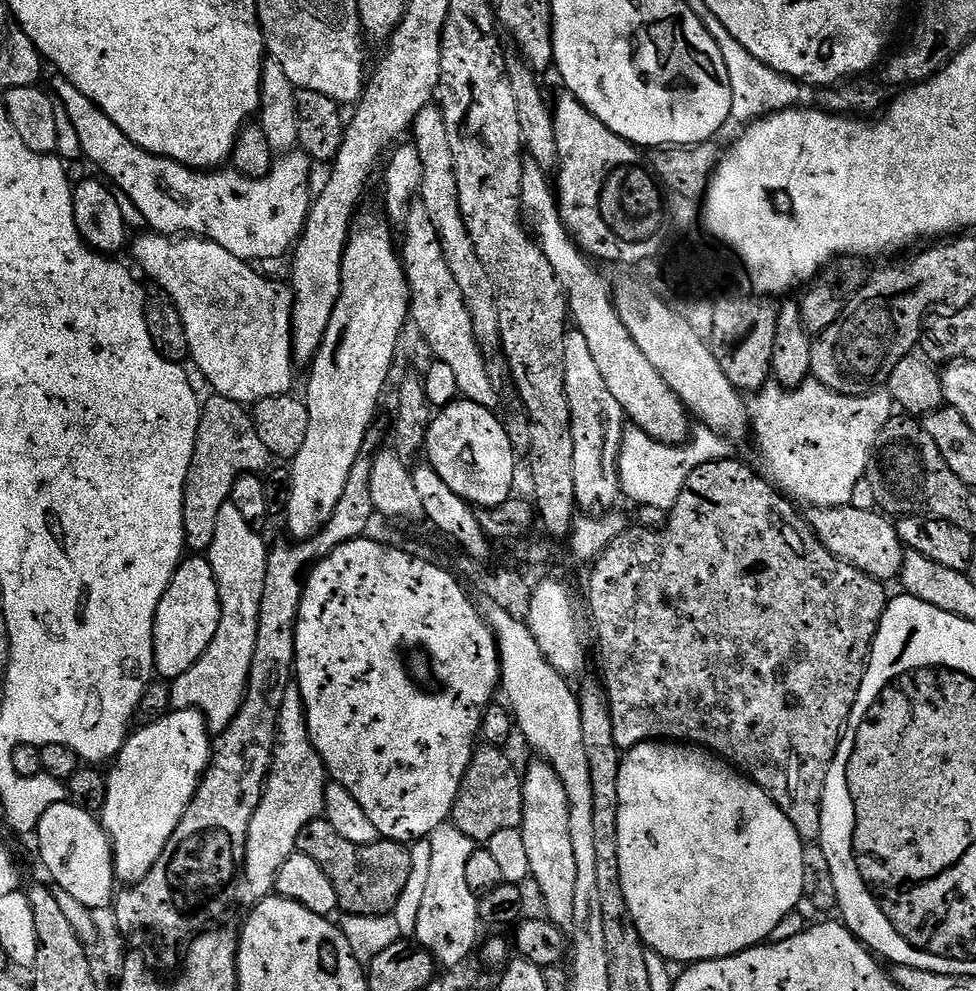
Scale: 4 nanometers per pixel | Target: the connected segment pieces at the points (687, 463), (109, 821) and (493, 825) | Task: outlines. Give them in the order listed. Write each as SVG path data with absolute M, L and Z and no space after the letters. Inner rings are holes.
M705 426L693 427L683 444L663 444L650 438L650 434L641 428L625 427L619 461L620 491L633 500L633 505L658 506L658 510L667 514L674 502L678 502L678 494L682 494L686 478L706 462L725 459L729 455L728 447L730 444L725 437Z
M196 708L169 711L160 720L145 723L140 727L142 728L137 732L135 729L124 741L124 747L120 749L111 765L112 772L107 773L108 789L102 809L102 823L104 831L108 834L108 841L112 844L117 881L128 886L146 878L154 862L158 862L162 850L166 850L166 842L170 842L170 834L174 834L182 814L186 814L212 756L213 737L208 731L204 716Z
M485 744L473 751L452 808L452 822L477 844L486 844L498 830L519 828L521 824L524 813L523 781L503 752L495 745Z

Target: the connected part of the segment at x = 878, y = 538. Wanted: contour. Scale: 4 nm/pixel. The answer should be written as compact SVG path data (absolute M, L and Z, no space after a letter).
M851 506L842 508L809 507L806 512L812 533L838 558L850 562L858 570L873 576L881 582L895 581L900 575L904 561L905 546L898 538L895 523L879 511L854 510Z

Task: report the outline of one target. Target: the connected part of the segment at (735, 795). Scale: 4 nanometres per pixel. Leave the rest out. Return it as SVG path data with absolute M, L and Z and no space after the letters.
M645 742L627 749L623 753L620 773L618 774L618 822L616 825L618 826L618 870L622 874L622 894L626 894L626 906L630 906L630 914L634 917L634 926L638 926L638 934L643 938L645 945L673 965L687 966L703 960L717 960L718 958L726 958L739 952L745 952L748 948L755 948L756 945L765 943L771 937L774 926L778 926L778 922L782 922L782 918L786 918L786 914L797 911L804 900L802 854L804 853L805 841L800 839L798 830L794 830L790 818L786 818L786 814L782 814L780 807L764 793L763 788L752 783L747 776L741 774L733 765L725 762L721 757L699 746L693 746L687 742Z

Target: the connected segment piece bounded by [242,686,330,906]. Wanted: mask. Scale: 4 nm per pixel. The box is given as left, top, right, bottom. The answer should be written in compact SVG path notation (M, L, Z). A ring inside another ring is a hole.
M293 686L286 690L286 698L282 698L282 710L278 710L276 754L272 758L272 769L268 771L258 810L254 810L254 818L250 818L248 827L242 869L242 900L248 906L255 906L275 893L278 870L282 870L282 862L286 862L286 858L296 851L296 839L298 834L302 834L302 826L321 819L324 791L328 783L328 770L310 739L304 700L300 696L300 689Z

